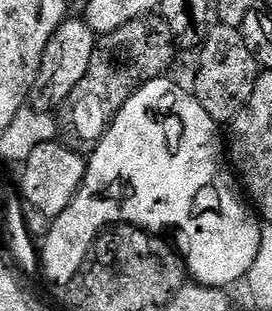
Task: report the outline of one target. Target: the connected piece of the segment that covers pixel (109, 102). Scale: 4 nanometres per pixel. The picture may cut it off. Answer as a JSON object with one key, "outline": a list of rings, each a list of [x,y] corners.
{"outline":[[[142,19],[132,21],[118,31],[102,34],[92,52],[87,73],[72,92],[69,103],[73,127],[78,137],[96,143],[105,135],[114,116],[139,87],[157,77],[164,76],[173,61],[175,43],[166,30],[149,25]]]}

